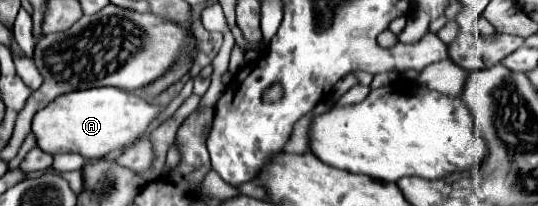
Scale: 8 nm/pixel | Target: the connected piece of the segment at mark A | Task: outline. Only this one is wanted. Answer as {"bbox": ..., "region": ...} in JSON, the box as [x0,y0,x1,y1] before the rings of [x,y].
{"bbox":[31,87,161,159],"region":[[[99,87],[65,93],[33,115],[31,131],[41,151],[49,155],[77,153],[85,159],[107,157],[119,147],[129,147],[159,115],[161,107],[117,87]]]}

